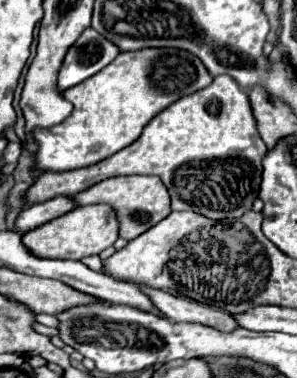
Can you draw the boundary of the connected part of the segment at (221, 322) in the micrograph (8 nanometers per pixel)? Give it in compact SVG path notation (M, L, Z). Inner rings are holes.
M138 285L138 289L150 297L152 305L162 311L166 317L170 317L172 321L192 321L192 323L202 323L214 329L222 329L222 331L232 331L236 329L236 321L230 313L204 305L204 303L196 303L193 299L188 299L180 294L166 293L160 289L150 289L146 285Z

